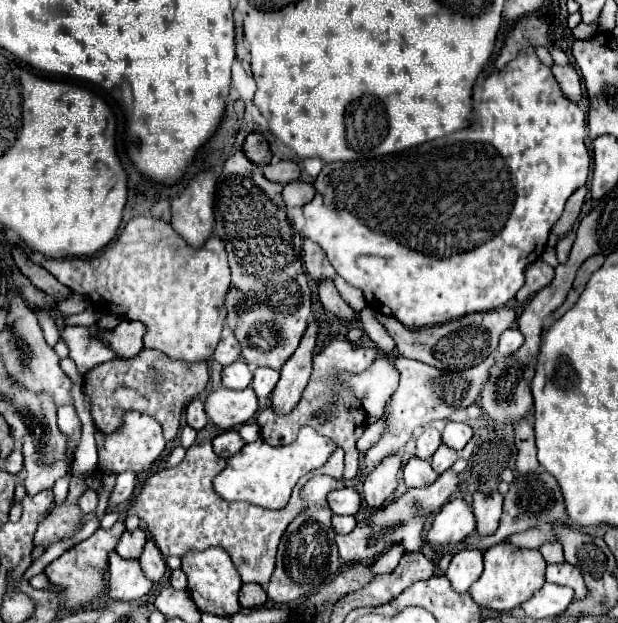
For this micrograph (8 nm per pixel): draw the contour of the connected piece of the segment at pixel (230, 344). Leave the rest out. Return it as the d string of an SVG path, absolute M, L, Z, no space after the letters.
M234 335L222 339L214 351L214 359L220 363L220 365L230 365L234 361L242 360L241 348L238 339Z

